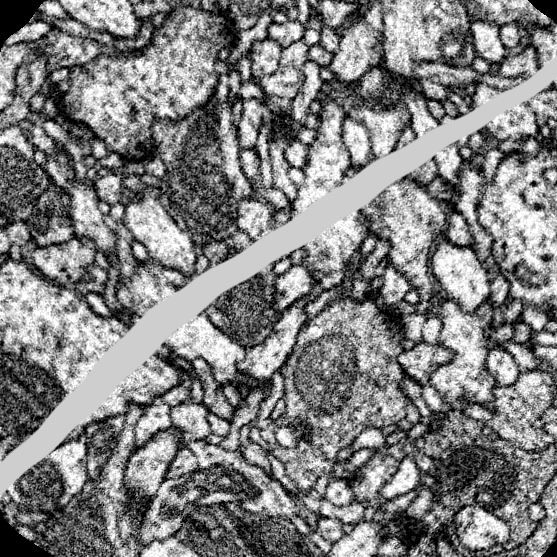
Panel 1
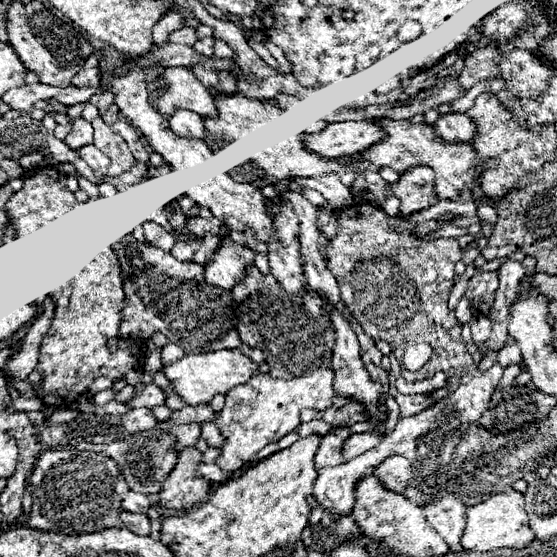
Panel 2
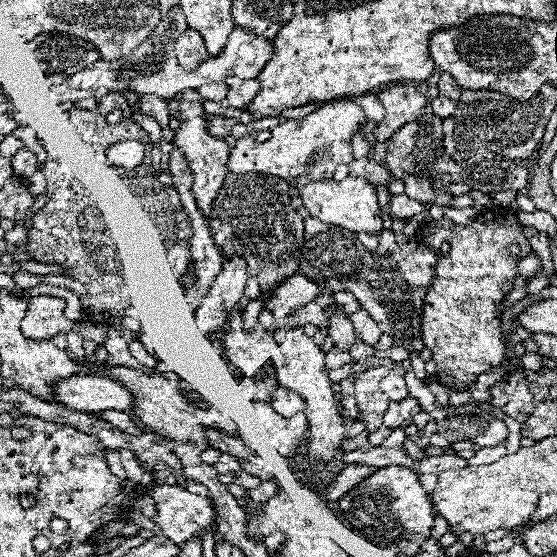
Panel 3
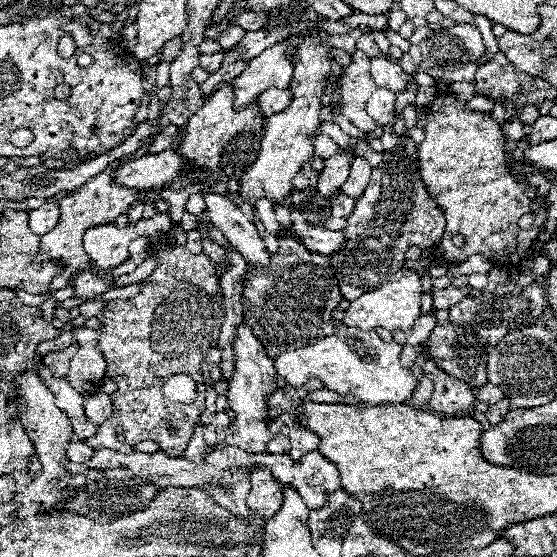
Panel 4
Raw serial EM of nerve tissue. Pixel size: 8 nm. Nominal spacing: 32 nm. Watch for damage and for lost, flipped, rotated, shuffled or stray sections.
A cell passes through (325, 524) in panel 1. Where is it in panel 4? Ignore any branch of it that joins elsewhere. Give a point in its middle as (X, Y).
(80, 451)

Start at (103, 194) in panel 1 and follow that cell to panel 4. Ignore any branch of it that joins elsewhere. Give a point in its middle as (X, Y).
(441, 299)

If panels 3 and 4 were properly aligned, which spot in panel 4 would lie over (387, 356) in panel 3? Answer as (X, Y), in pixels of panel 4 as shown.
(376, 141)

